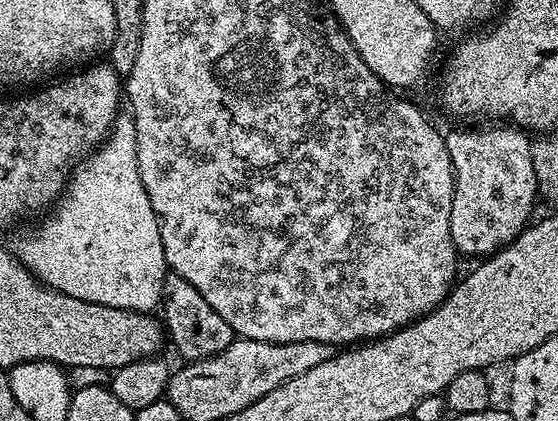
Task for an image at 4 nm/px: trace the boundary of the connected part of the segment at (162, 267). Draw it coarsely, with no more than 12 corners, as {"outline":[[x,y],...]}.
{"outline":[[106,140],[16,248],[72,299],[150,313],[168,266],[136,163]]}

